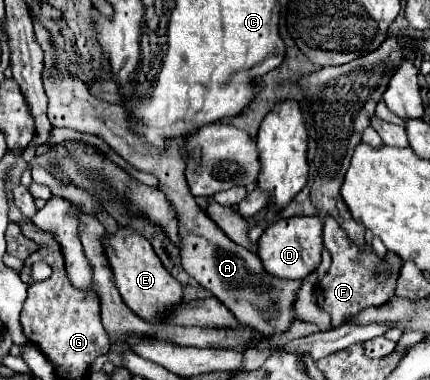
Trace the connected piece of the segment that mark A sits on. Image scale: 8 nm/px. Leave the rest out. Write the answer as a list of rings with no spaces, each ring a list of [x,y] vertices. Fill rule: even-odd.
[[[33,19],[33,27],[35,27],[35,39],[37,43],[41,45],[43,53],[45,53],[45,59],[43,59],[43,85],[45,85],[45,93],[49,97],[49,121],[53,127],[67,127],[67,129],[75,129],[75,131],[81,131],[81,133],[93,133],[93,135],[101,135],[125,161],[129,161],[133,167],[141,169],[141,171],[147,171],[151,175],[155,175],[159,181],[161,181],[161,189],[163,193],[167,193],[167,199],[175,205],[177,213],[179,213],[179,231],[181,231],[181,263],[183,263],[183,269],[197,281],[201,283],[205,289],[209,289],[223,305],[227,305],[227,309],[231,309],[231,313],[235,313],[237,321],[241,325],[247,325],[247,327],[255,327],[259,333],[265,333],[267,337],[273,337],[273,335],[281,335],[281,333],[287,333],[291,323],[295,321],[295,313],[293,313],[293,303],[295,303],[295,297],[297,297],[297,291],[301,287],[303,281],[291,281],[291,279],[279,279],[279,277],[273,277],[265,271],[261,259],[257,253],[253,251],[247,251],[243,249],[241,245],[235,245],[217,225],[215,221],[211,221],[211,217],[197,205],[195,197],[191,195],[189,187],[187,187],[187,181],[185,181],[185,161],[181,157],[181,147],[175,143],[171,145],[169,149],[165,149],[163,153],[157,153],[153,151],[151,147],[145,147],[141,137],[129,133],[129,127],[131,127],[131,121],[127,121],[127,109],[123,105],[113,105],[113,103],[107,103],[107,101],[101,101],[101,99],[95,99],[89,91],[87,91],[87,85],[81,83],[79,77],[71,75],[71,73],[63,73],[59,75],[57,73],[57,67],[55,67],[55,47],[51,43],[51,33],[37,21]]]

